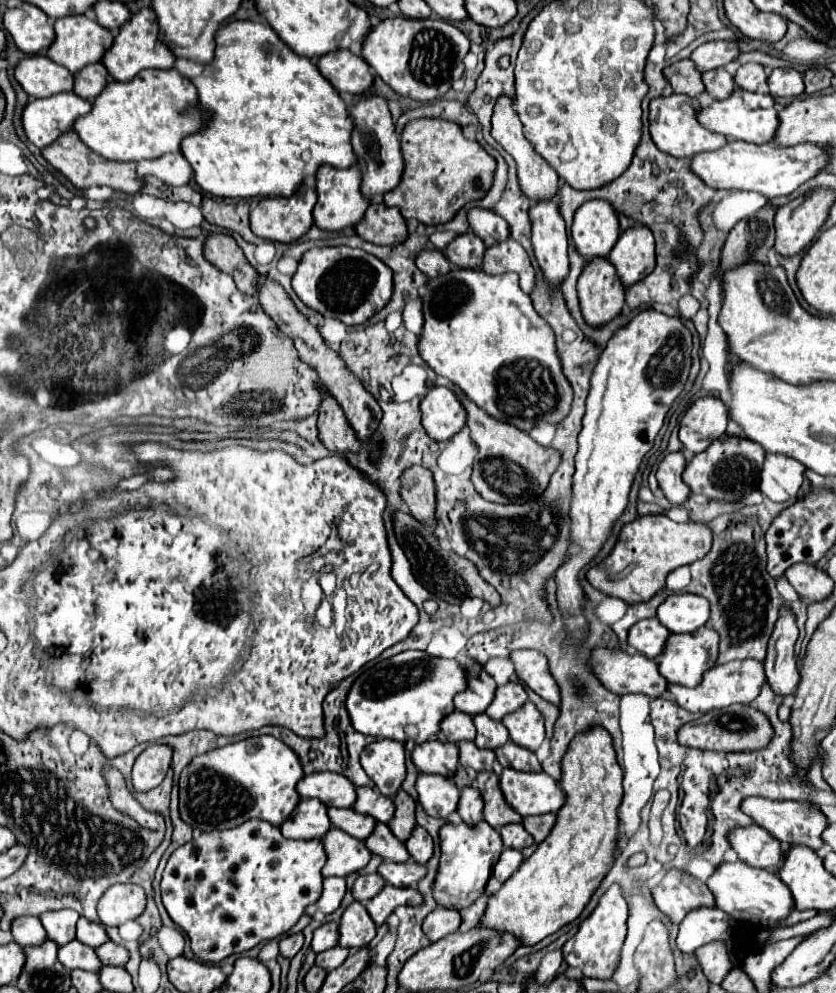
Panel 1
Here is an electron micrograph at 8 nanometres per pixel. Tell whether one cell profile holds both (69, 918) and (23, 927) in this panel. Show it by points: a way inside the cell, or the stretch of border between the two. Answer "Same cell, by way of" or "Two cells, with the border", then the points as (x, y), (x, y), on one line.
Two cells, with the border (40, 917), (40, 920), (42, 921), (42, 926), (46, 929), (46, 934), (48, 935), (49, 939)

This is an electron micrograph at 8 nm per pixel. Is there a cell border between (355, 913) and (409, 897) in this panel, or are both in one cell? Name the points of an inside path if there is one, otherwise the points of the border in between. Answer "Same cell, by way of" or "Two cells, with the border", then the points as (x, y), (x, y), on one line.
Two cells, with the border (365, 903), (365, 907), (366, 910), (368, 910), (368, 914), (370, 914), (372, 920), (376, 923), (376, 926), (379, 929)

